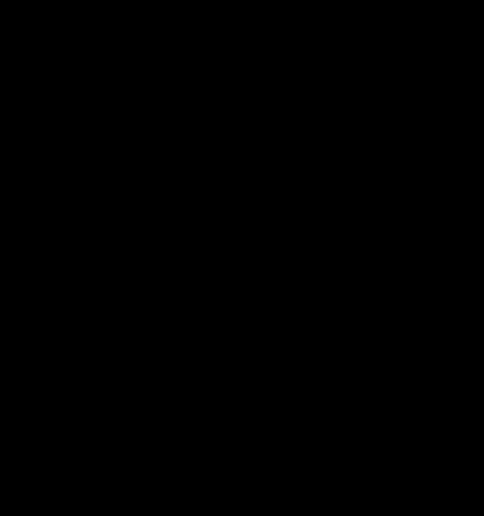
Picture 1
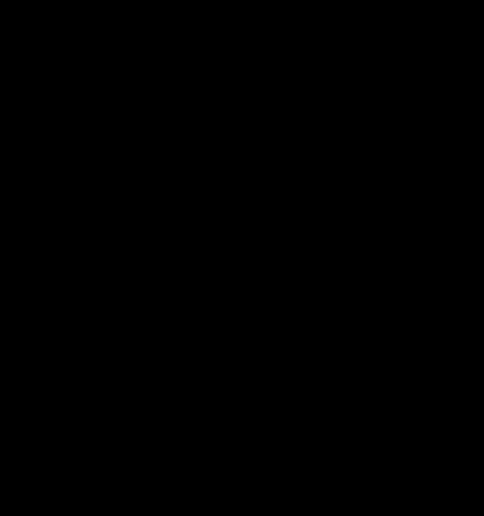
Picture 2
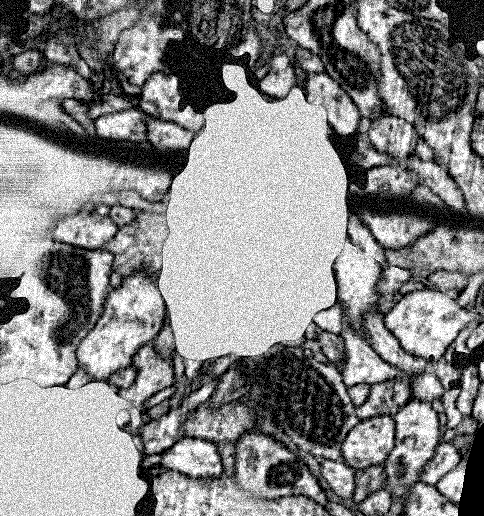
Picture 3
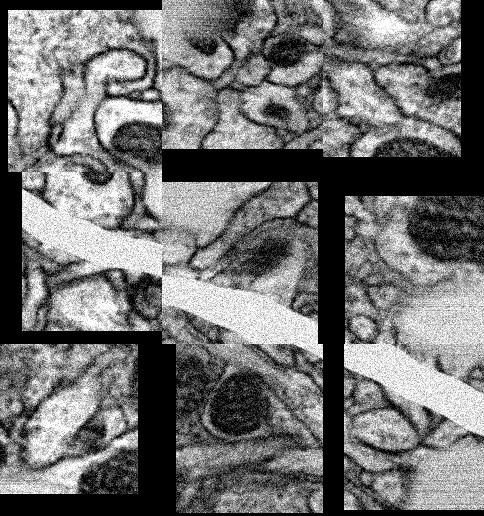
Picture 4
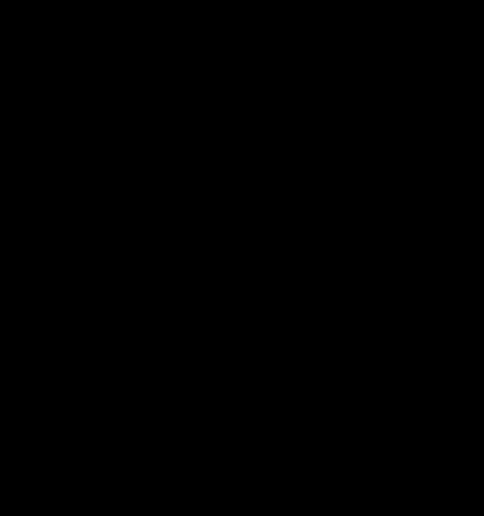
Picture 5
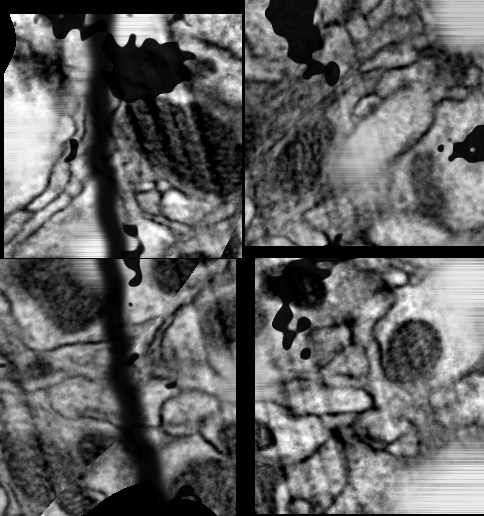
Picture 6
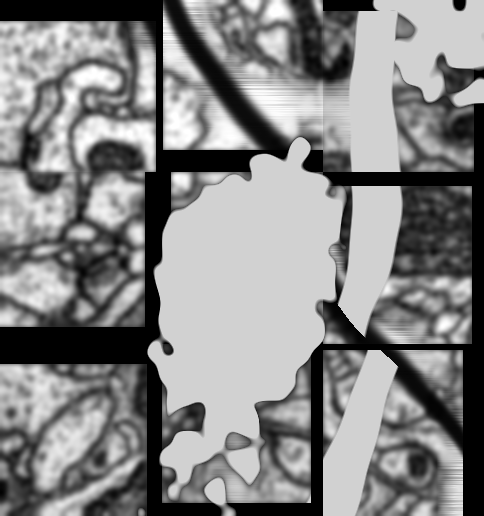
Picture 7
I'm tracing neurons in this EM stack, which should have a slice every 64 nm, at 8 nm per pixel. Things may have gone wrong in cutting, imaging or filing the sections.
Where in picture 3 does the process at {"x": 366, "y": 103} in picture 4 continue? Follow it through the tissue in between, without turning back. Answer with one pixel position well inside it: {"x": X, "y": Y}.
{"x": 323, "y": 98}

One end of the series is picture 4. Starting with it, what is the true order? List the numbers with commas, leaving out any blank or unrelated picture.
4, 7, 6, 3

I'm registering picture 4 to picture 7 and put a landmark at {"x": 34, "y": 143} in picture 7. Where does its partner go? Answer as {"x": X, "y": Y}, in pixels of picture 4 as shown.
{"x": 59, "y": 126}

